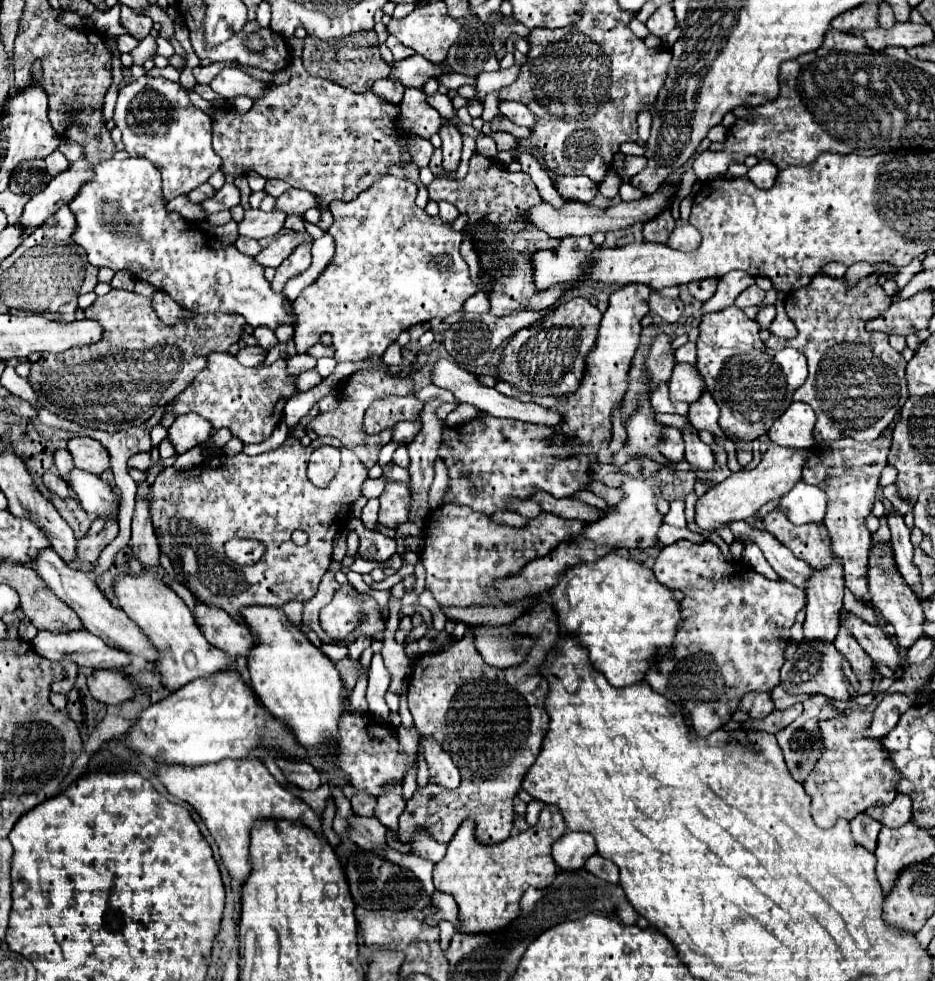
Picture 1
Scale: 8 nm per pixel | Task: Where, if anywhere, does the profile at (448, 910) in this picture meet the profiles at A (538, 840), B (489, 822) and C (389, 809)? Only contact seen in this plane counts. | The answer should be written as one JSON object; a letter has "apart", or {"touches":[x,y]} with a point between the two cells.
{"A":{"touches":[455,902]},"B":"apart","C":"apart"}

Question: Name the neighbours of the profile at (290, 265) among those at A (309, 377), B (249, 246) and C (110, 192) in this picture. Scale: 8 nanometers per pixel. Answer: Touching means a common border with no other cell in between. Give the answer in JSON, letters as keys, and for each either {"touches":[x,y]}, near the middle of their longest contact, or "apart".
{"A":"apart","B":"apart","C":{"touches":[274,289]}}

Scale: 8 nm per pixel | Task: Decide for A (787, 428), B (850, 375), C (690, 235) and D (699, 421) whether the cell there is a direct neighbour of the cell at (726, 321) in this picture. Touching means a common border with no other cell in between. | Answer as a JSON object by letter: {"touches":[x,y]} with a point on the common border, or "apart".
{"A":{"touches":[777,417]},"B":{"touches":[807,369]},"C":"apart","D":{"touches":[718,413]}}

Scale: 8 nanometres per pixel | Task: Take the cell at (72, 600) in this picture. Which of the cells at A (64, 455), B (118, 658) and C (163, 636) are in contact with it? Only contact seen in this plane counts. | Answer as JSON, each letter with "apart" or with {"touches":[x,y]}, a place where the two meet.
{"A":"apart","B":{"touches":[106,642]},"C":{"touches":[141,631]}}

